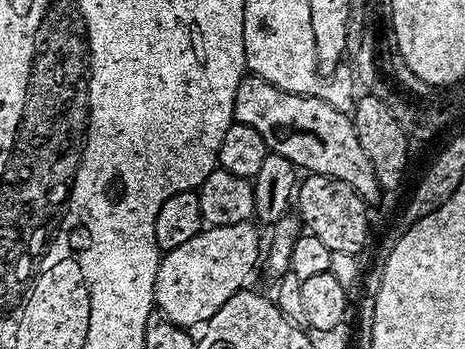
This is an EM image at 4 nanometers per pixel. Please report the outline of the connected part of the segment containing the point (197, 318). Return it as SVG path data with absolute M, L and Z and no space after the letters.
M252 220L230 225L214 225L202 228L200 233L187 239L187 243L179 243L179 247L168 250L162 256L155 279L153 299L156 308L164 317L171 319L171 323L182 327L201 327L214 320L224 310L227 299L246 288L248 281L245 280L252 275L253 268L257 265L257 256L260 253L262 256L263 253L263 237L261 241L260 231L262 232Z

